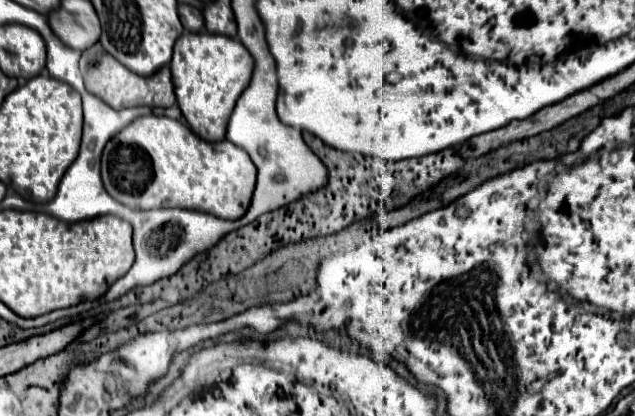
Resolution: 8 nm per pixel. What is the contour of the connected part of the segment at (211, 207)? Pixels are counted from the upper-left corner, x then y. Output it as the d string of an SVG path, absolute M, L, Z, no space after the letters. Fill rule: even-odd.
M144 115L106 143L102 181L110 197L132 209L188 207L222 219L238 219L250 203L256 167L250 155L228 139L208 143L176 119Z

